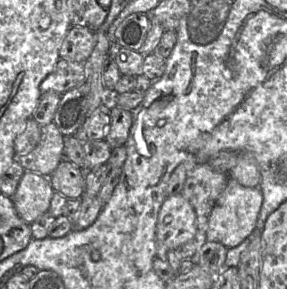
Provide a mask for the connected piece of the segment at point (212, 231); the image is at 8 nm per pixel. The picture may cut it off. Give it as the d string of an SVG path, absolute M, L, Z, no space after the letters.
M228 178L224 190L210 213L207 228L200 237L202 240L219 242L228 249L238 246L254 231L262 201L263 195L258 187L245 187L236 180Z

